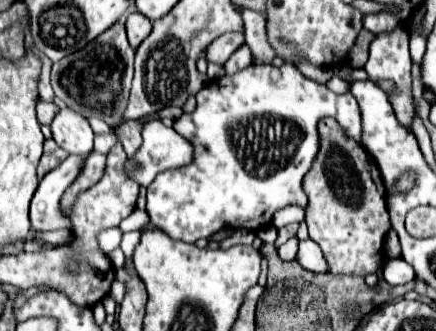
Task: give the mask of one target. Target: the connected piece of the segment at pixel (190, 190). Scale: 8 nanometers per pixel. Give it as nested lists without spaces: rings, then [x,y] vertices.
[[[293,63],[283,67],[251,65],[233,77],[221,77],[207,83],[197,93],[197,107],[193,113],[183,113],[173,129],[183,135],[195,147],[193,163],[169,169],[147,187],[147,213],[151,223],[165,231],[169,237],[195,243],[201,237],[211,237],[223,227],[257,231],[271,223],[273,213],[285,205],[307,205],[307,193],[303,191],[303,177],[309,173],[321,147],[317,125],[321,119],[333,117],[349,139],[355,139],[361,147],[361,109],[351,93],[337,95],[325,85],[307,79]]]

